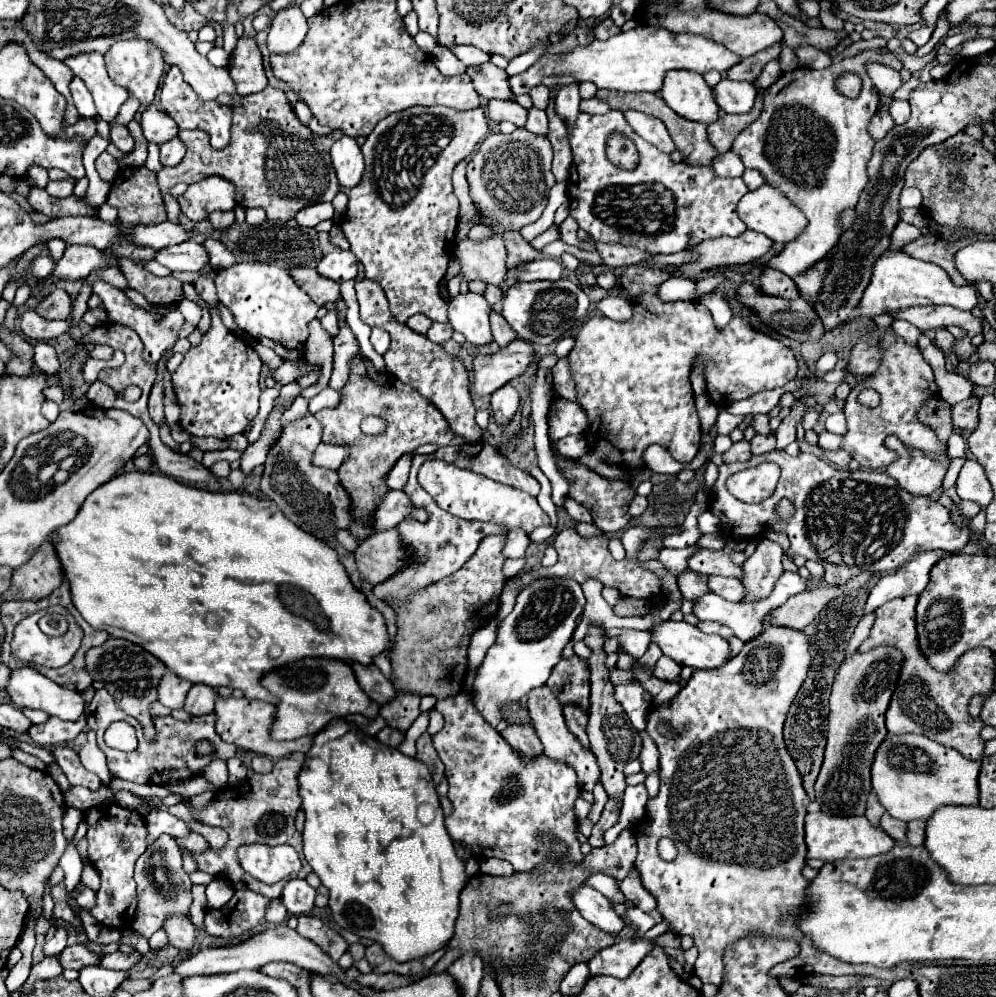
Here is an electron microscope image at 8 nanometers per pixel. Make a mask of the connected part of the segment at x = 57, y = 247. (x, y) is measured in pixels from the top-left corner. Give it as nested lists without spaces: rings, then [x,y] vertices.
[[[54,237],[54,239],[48,239],[48,249],[50,249],[50,255],[52,255],[52,259],[60,259],[62,257],[62,253],[64,253],[66,249],[66,243],[60,239],[60,237]]]

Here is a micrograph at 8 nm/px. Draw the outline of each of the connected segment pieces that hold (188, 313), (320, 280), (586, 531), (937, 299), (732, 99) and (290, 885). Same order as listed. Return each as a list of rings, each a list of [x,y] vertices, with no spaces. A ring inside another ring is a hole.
[[[184,300],[184,302],[180,302],[178,304],[178,310],[182,315],[184,315],[184,319],[192,325],[192,327],[196,327],[198,325],[198,321],[200,321],[200,313],[202,313],[202,309],[195,302]]]
[[[294,267],[292,271],[288,271],[288,273],[292,273],[292,277],[296,277],[296,283],[300,285],[300,289],[304,289],[310,297],[312,297],[312,301],[316,303],[316,305],[324,305],[324,303],[328,303],[328,301],[336,301],[338,297],[340,297],[340,283],[336,283],[336,281],[328,281],[328,279],[324,279],[324,277],[320,277],[318,273],[316,273],[316,269],[306,269],[306,267]]]
[[[574,523],[572,529],[576,529],[582,537],[592,537],[592,535],[604,535],[600,529],[596,529],[594,523]]]
[[[886,249],[886,253],[882,253],[880,259],[876,259],[876,265],[872,265],[870,283],[858,305],[862,309],[860,313],[872,319],[886,311],[896,311],[912,305],[950,305],[950,307],[970,311],[972,307],[978,305],[978,291],[972,285],[956,287],[948,277],[948,273],[934,263],[914,259],[904,251]]]
[[[722,77],[716,87],[712,87],[714,99],[720,109],[726,113],[748,113],[754,107],[756,99],[756,87],[748,81],[732,81],[728,77]]]
[[[292,879],[286,883],[282,891],[282,903],[286,905],[288,913],[306,915],[312,911],[316,901],[316,889],[310,887],[304,879]]]

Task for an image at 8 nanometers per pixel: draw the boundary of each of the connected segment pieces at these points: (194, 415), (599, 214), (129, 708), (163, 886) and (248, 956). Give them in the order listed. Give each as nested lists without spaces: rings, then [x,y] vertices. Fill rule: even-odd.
[[[204,265],[202,271],[198,271],[198,279],[194,283],[194,289],[198,291],[200,299],[206,301],[212,323],[210,329],[204,333],[202,343],[192,347],[186,355],[182,365],[176,369],[176,373],[172,375],[172,383],[178,391],[178,405],[180,405],[180,425],[184,431],[188,431],[190,435],[198,435],[198,437],[218,437],[218,439],[228,439],[236,433],[244,433],[244,429],[248,427],[248,423],[258,415],[258,395],[260,395],[260,385],[258,385],[258,377],[260,377],[260,367],[262,361],[258,357],[258,353],[252,349],[252,345],[248,345],[242,337],[238,337],[236,333],[228,331],[218,315],[218,297],[216,297],[216,287],[214,281],[210,279],[212,265]]]
[[[610,111],[606,115],[588,115],[580,113],[576,119],[576,127],[570,137],[572,147],[572,167],[570,179],[566,183],[570,197],[570,215],[578,221],[580,229],[584,229],[594,241],[616,241],[622,245],[634,245],[648,253],[676,253],[684,251],[690,245],[696,245],[704,239],[714,237],[740,237],[746,231],[746,225],[736,213],[736,205],[740,197],[748,193],[742,177],[722,179],[712,173],[710,167],[690,167],[684,161],[674,163],[668,153],[656,149],[648,141],[644,141],[632,127],[626,123],[622,111]],[[612,133],[622,133],[634,141],[638,149],[638,165],[634,169],[622,169],[614,165],[606,155],[606,143]]]
[[[110,637],[104,645],[98,645],[96,649],[90,649],[86,653],[86,669],[94,681],[100,681],[108,693],[112,693],[118,709],[124,713],[136,717],[144,729],[144,737],[150,741],[156,739],[156,729],[152,729],[152,719],[148,713],[148,705],[156,701],[156,687],[160,677],[164,675],[166,667],[148,651],[142,647],[124,641],[124,639],[114,639]]]
[[[170,835],[158,837],[152,847],[136,861],[134,881],[138,883],[138,907],[134,915],[134,931],[144,935],[146,939],[152,937],[156,931],[162,929],[164,917],[172,917],[172,913],[180,917],[190,917],[192,907],[192,881],[190,875],[182,867],[182,851]]]
[[[286,923],[282,925],[272,925],[266,931],[262,931],[260,935],[240,943],[240,945],[232,945],[232,947],[210,947],[210,949],[200,949],[198,953],[178,961],[174,965],[174,973],[180,973],[182,977],[192,977],[192,975],[218,975],[218,973],[232,973],[232,971],[240,971],[240,969],[260,969],[270,961],[286,961],[286,963],[294,963],[302,969],[320,973],[320,975],[332,975],[338,981],[346,979],[346,971],[332,961],[332,957],[328,957],[328,953],[324,953],[314,941],[308,941],[306,937],[300,937],[294,929],[286,927]]]

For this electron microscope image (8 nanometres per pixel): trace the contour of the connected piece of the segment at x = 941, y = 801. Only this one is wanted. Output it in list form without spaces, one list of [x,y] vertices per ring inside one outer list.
[[[906,733],[906,735],[888,735],[880,749],[876,751],[872,763],[872,791],[878,795],[886,811],[902,821],[928,819],[940,805],[978,805],[978,761],[968,761],[960,751],[944,747],[936,741],[930,741],[924,735]]]

